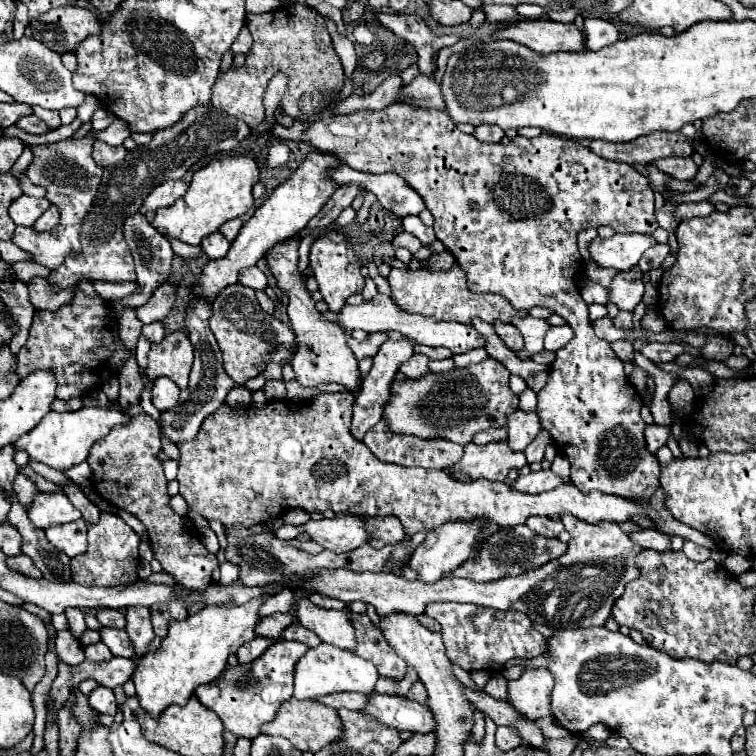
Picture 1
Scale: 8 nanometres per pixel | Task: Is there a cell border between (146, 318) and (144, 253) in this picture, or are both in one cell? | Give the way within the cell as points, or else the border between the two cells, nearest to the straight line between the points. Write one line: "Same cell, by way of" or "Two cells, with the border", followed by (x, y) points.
Two cells, with the border (134, 307), (146, 304), (153, 295), (153, 292), (167, 280)

